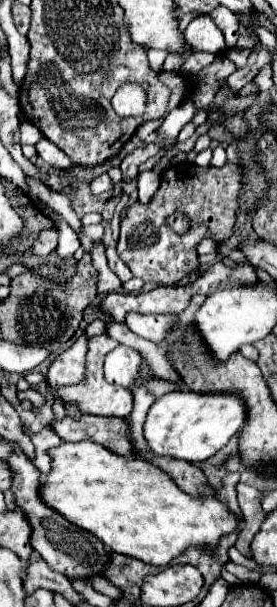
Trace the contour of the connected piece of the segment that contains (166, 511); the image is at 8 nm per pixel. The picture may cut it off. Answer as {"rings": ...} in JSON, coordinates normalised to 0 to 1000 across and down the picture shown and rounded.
{"rings":[[[325,725],[224,728],[173,741],[173,751],[188,755],[188,774],[173,784],[144,787],[144,824],[267,867],[339,880],[404,909],[498,919],[527,929],[606,932],[614,923],[650,916],[679,900],[780,900],[794,883],[859,870],[859,857],[801,827],[780,824],[780,814],[758,814],[751,820],[693,820],[657,811],[592,774],[527,758],[462,758],[426,748],[397,748],[397,741]]]}

